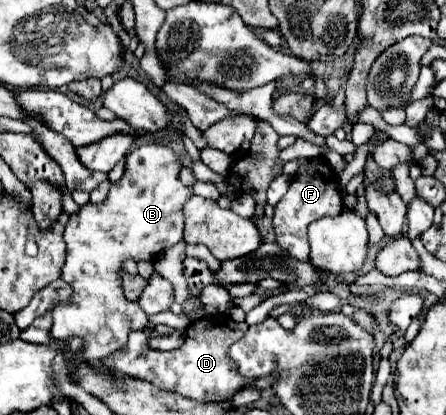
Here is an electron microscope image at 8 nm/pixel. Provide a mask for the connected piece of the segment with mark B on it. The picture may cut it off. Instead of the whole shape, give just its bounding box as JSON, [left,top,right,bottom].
[52,144,192,362]

